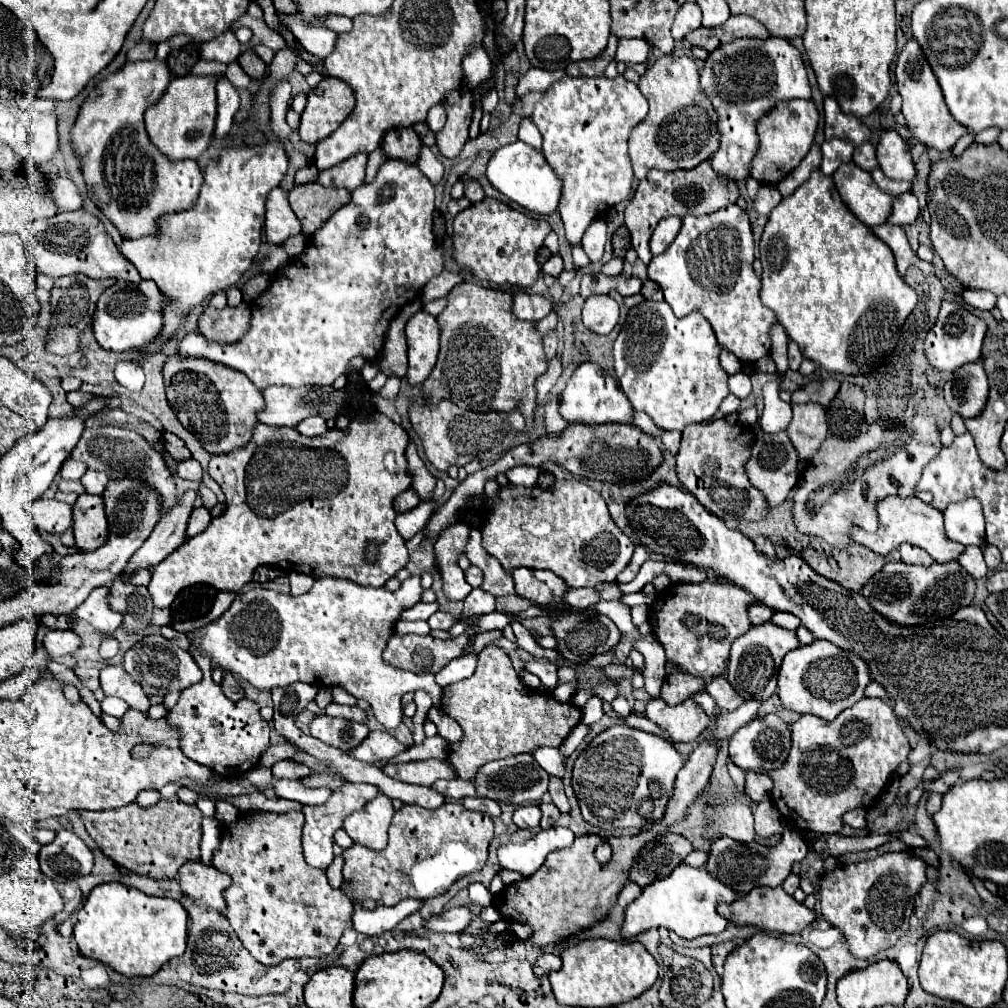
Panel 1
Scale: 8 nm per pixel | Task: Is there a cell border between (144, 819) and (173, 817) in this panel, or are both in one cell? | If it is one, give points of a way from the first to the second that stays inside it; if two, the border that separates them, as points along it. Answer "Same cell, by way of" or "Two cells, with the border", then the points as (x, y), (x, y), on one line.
Same cell, by way of (159, 817)

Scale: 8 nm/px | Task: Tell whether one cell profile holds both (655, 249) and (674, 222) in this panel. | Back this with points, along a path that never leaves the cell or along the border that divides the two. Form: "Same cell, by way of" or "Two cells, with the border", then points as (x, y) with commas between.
Same cell, by way of (660, 235)

